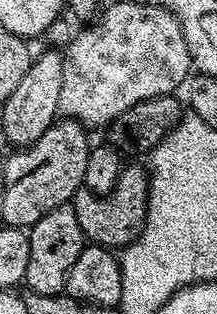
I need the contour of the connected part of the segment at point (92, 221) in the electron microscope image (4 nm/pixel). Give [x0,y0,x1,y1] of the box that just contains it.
[70,163,148,250]

